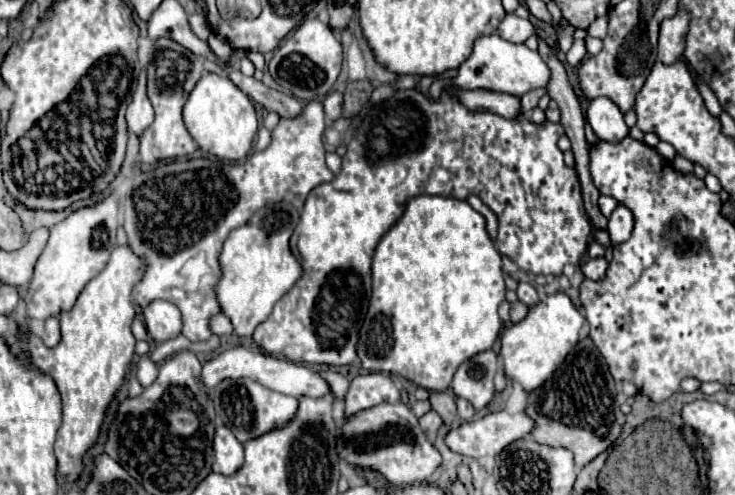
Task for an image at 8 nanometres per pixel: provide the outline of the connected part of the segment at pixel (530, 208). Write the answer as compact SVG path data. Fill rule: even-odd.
M418 89L396 91L392 99L366 109L364 119L352 131L340 173L332 183L322 183L308 195L300 213L300 223L290 239L292 251L300 255L298 259L304 267L304 275L274 305L270 317L256 327L254 341L268 355L282 355L290 361L318 365L352 363L356 359L358 331L370 301L370 263L374 249L380 237L402 217L406 203L414 195L446 195L454 199L468 199L470 195L480 197L482 203L498 215L498 251L528 273L560 275L566 263L580 265L588 251L592 225L582 205L578 175L572 167L566 167L562 151L556 145L562 133L564 129L560 123L548 121L544 127L538 127L526 121L526 117L510 121L494 113L472 113L448 91L442 91L438 101L422 95Z

